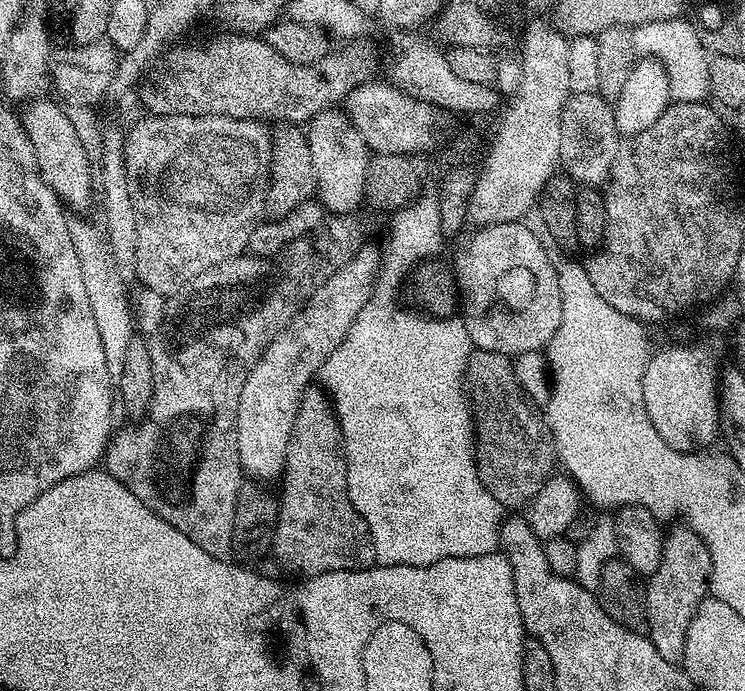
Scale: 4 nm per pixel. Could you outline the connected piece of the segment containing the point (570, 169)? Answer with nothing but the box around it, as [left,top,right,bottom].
[559,91,618,186]

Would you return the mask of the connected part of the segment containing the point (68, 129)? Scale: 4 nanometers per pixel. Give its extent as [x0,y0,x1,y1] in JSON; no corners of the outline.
[22,99,94,209]

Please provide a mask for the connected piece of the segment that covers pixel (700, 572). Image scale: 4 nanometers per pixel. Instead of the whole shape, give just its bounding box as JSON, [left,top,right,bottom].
[646,526,712,665]

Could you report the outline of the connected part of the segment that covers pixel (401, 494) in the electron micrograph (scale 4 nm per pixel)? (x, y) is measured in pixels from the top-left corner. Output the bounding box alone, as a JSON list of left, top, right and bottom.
[318,228,502,566]

